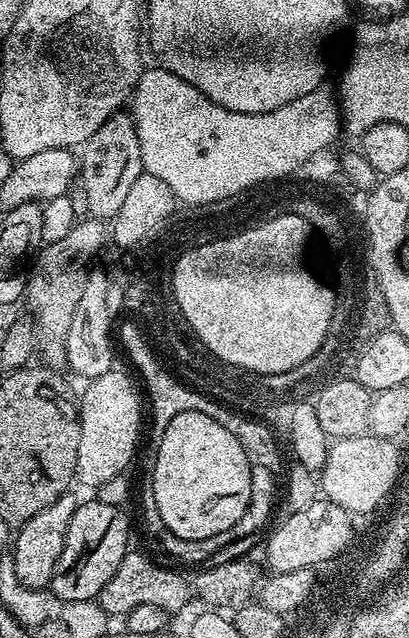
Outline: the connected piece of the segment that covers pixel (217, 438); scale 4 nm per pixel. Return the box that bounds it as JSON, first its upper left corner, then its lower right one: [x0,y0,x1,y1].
[150,412,253,540]

